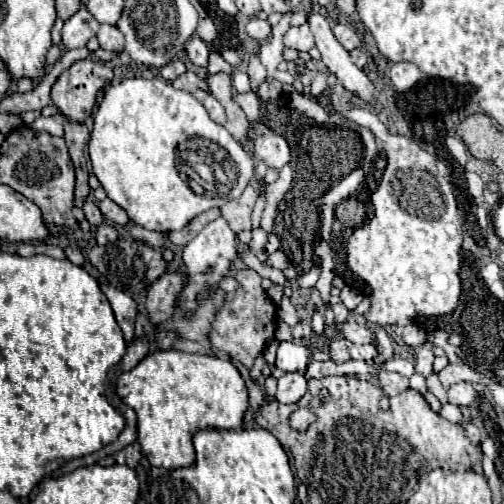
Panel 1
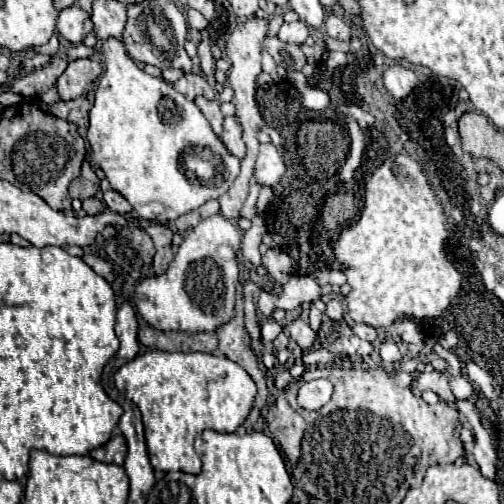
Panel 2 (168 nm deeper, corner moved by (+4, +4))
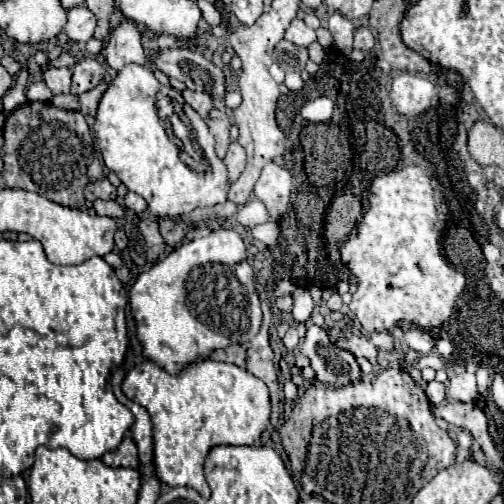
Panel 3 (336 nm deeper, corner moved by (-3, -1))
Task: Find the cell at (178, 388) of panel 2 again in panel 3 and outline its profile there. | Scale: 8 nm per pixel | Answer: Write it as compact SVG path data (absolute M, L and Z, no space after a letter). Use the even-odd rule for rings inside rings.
M146 359L126 373L122 391L142 405L154 423L156 477L170 487L192 487L204 497L210 495L203 468L208 451L216 445L254 445L270 421L268 387L232 363L204 359L186 365L174 375Z

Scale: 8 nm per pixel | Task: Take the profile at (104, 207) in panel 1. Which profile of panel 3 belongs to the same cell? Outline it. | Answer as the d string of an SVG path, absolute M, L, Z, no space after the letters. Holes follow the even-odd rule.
M126 193L124 207L130 209L130 211L134 211L134 213L142 213L146 209L146 201L140 195L136 195L136 193Z

